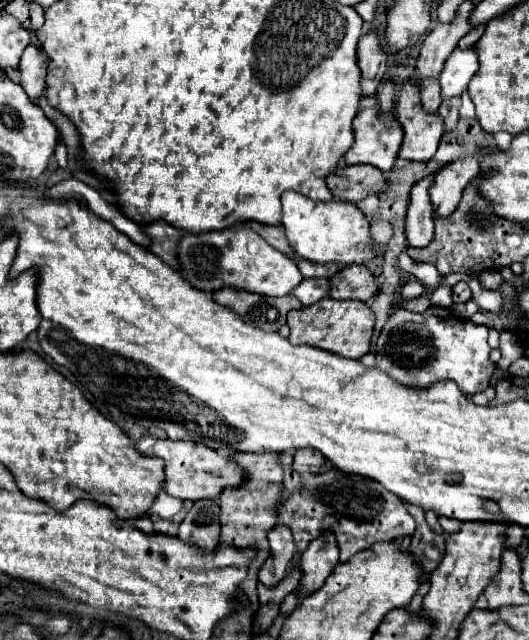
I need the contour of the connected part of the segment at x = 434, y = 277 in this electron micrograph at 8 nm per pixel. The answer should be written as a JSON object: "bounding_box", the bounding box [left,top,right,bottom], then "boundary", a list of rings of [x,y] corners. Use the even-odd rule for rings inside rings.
{"bounding_box":[399,252,469,288],"boundary":[[[405,252],[399,256],[399,266],[401,266],[401,270],[405,270],[407,274],[411,274],[413,278],[417,278],[421,284],[425,284],[425,286],[429,286],[429,288],[437,288],[437,286],[441,286],[441,284],[451,284],[451,286],[455,286],[459,280],[467,280],[467,278],[469,278],[469,276],[463,274],[463,272],[459,272],[459,274],[449,274],[449,276],[443,278],[433,264],[417,264],[417,262],[413,262]]]}

